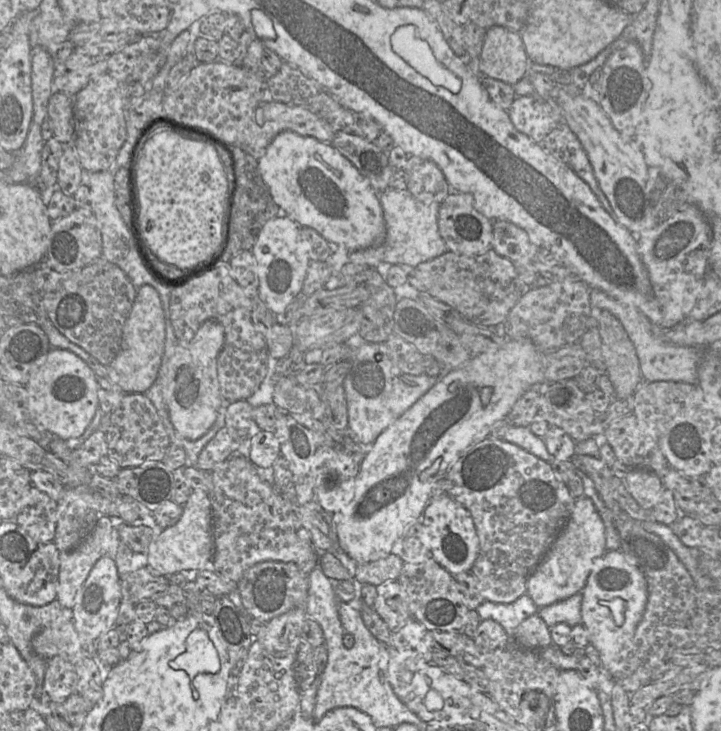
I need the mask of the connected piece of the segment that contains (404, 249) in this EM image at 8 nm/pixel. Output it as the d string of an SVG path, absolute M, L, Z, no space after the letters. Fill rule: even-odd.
M394 188L379 193L379 199L385 222L384 237L369 248L350 251L348 261L374 268L381 262L416 267L448 251L438 228L438 212L441 203L420 202L407 190Z

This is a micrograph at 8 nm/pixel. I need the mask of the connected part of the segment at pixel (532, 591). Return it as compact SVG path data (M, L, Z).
M585 495L574 502L567 522L530 574L526 594L539 606L547 606L581 593L597 559L607 552L605 526L592 500Z

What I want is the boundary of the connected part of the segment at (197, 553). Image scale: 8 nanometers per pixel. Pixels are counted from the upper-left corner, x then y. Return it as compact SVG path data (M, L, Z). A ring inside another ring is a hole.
M194 489L187 502L183 505L183 513L178 522L162 530L160 535L153 539L147 552L148 570L159 576L170 576L183 570L203 570L212 560L213 537L212 537L212 517L211 503L206 493L202 489Z

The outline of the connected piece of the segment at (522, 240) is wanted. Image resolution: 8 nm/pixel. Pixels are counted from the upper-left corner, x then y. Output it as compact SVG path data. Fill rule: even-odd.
M494 220L492 249L513 264L533 264L539 247L524 229L509 221Z

